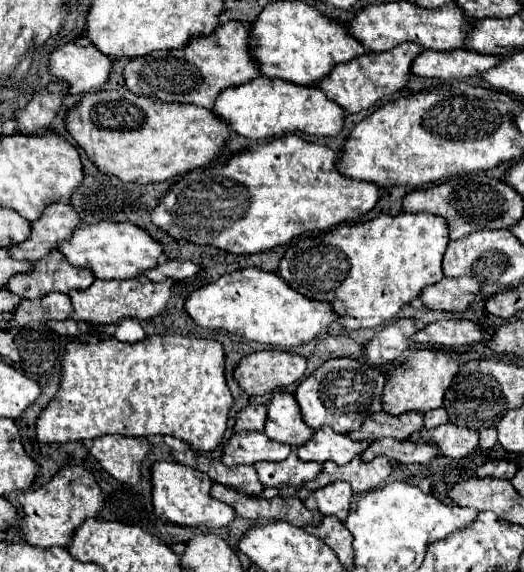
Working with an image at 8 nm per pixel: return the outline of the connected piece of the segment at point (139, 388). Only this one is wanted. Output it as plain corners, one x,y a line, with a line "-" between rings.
152,335
139,342
119,342
111,336
97,344
69,342
61,362
61,384
55,398
35,422
41,443
84,441
105,436
149,436
169,434
187,442
193,450
209,452
221,442
233,396
225,382
225,356
217,340
181,335

